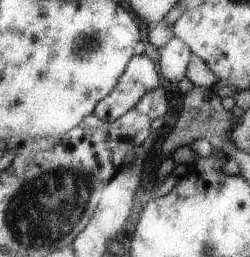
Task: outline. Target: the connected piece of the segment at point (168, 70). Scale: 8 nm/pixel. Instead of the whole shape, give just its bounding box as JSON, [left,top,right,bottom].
[158,36,192,83]

